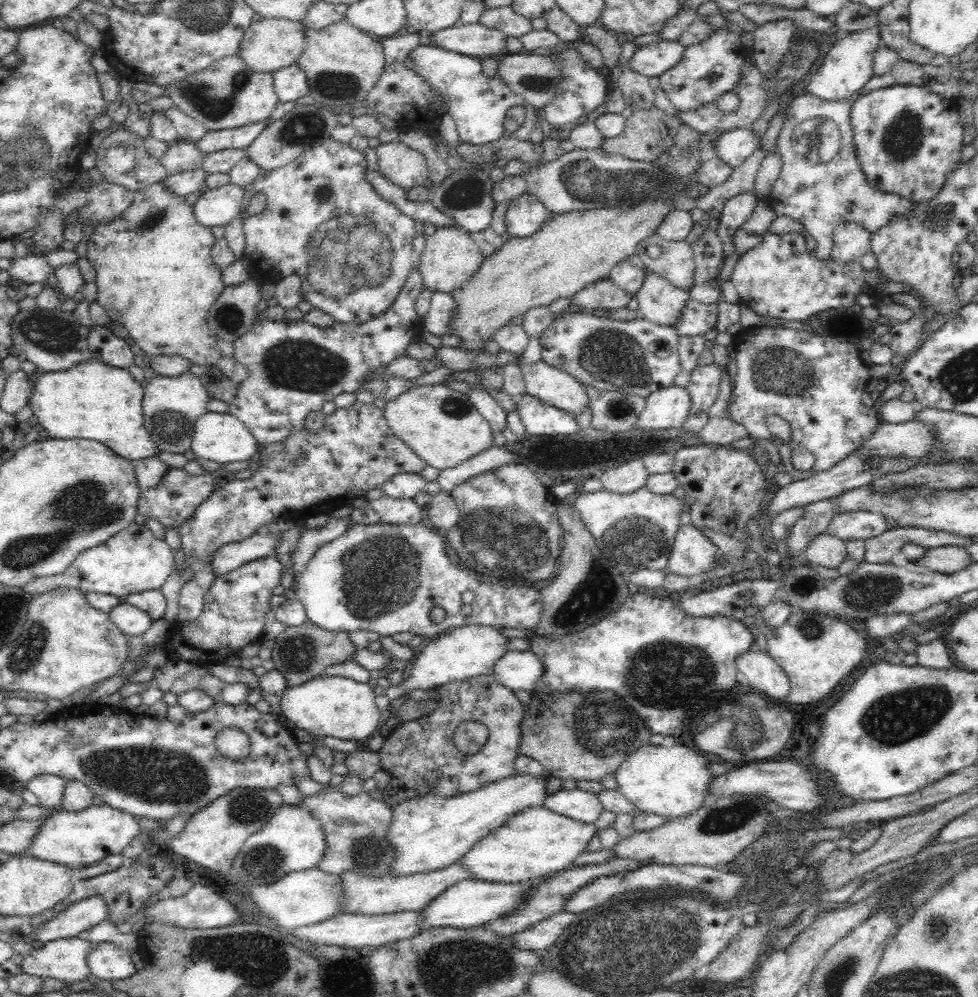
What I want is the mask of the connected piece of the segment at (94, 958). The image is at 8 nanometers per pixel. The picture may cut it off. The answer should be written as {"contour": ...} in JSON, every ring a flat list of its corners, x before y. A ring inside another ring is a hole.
{"contour":[[101,941,88,953,87,965,96,978,119,981,137,972,129,953,116,943]]}

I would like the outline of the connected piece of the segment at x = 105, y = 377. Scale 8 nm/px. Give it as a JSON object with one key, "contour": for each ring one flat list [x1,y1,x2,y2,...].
{"contour":[[92,358,68,370,37,371,32,376,32,383,30,408,46,437,97,440,133,462,154,457,159,451,144,426,144,383,136,381,128,369,116,368]]}

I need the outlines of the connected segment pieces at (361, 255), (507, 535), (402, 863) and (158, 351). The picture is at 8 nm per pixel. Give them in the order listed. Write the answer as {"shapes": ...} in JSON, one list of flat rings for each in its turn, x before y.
{"shapes":[[[329,138,316,144,312,148,308,148,306,152,300,154,293,162,287,166,282,166,275,170,262,171,261,174,251,183,244,187,244,202,242,204,242,211,249,206,251,199,257,192,262,192,266,195,266,207,260,214,244,218,242,228,245,234,245,252,249,254,249,269,251,271,251,278,257,279,259,285,266,283,276,284,280,279,286,276,298,276,301,279,301,293,303,300,310,302,310,304,318,310,324,311,326,314,333,316,335,322,339,323,363,323,368,322,371,318,379,317,383,312,386,312,395,298,399,296,400,290,406,284,408,276,411,276,412,268,415,264,415,254,412,250,412,239,417,234,415,228,415,221,403,214,396,206,390,202,384,201,380,195,374,191,374,187,370,184,368,176,368,166,363,152,353,150,348,143,334,141]],[[503,464,493,471,486,471,462,482,450,491,460,509,458,522,444,533,447,548,466,568,478,572,480,578,523,582,531,584,552,576,554,566,559,565,562,550,563,530,560,526,557,506,560,494,552,494,538,482,532,470,522,464]],[[517,774,455,797,428,793,396,804,387,830,388,842,395,850,389,874,406,876,443,869,458,862,475,842,502,826,514,814,542,805,548,796,545,789,548,777,546,774]],[[156,182,143,190,135,192,135,200,132,202,127,210,124,210,124,214,118,216,116,220,112,222,102,223,96,225,94,232,89,236,87,241,86,258,96,270,96,287,97,298,95,301,104,307,107,315,114,320,114,322,120,322,131,338,135,341,135,345,140,347,146,354,146,356,153,355,178,355,182,358,188,358,191,364,199,364,200,366,212,366,220,358,220,350,218,349,217,338,212,332,207,323,207,316,209,308,214,304,215,300,220,296,220,293,224,290,225,284,222,280,222,270,218,269,218,266,214,264,211,255,211,248,215,243,214,235,208,226,202,226,194,217,194,208,190,204,186,203,186,198,179,194,174,194,164,182]]]}

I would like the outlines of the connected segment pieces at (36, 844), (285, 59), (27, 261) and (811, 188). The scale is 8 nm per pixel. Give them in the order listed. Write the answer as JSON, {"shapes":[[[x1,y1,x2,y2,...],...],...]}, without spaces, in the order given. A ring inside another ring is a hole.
{"shapes":[[[106,803,90,805,80,812,60,808,41,821,39,829,24,854,66,865,71,869,90,866,111,854,122,853,129,842,141,832,133,814,112,808]],[[264,18,253,22,241,40,237,55,246,63,252,72,274,72,279,68,296,63,305,47,306,26,301,21,285,18]],[[30,250,23,258,11,259,8,272,14,279,22,280,26,285,51,282,54,268,48,263,46,254]],[[810,93,792,100,784,112,784,122,777,140,777,152,782,157,783,166,768,198,768,204,776,215,788,216,804,225,815,258,828,263,833,248,833,232,840,224,852,222,870,231,877,231,900,216,912,216,913,203,910,200,898,193,881,192,873,188,865,178,856,155,850,109,850,101,825,101],[814,117,833,120,839,126,841,146,830,162,818,164,818,168,807,168,806,162,793,150,792,130,804,120]]]}

